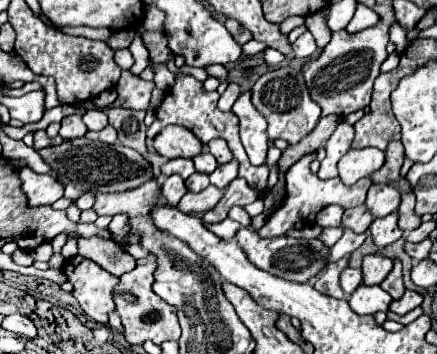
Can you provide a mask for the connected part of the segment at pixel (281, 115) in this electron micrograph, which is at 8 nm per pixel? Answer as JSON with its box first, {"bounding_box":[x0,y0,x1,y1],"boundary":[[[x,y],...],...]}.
{"bounding_box":[251,66,321,146],"boundary":[[[281,66],[259,76],[251,88],[251,102],[267,120],[269,140],[281,138],[281,140],[287,140],[289,146],[303,140],[317,126],[321,116],[321,108],[311,100],[303,74],[291,66]]]}

